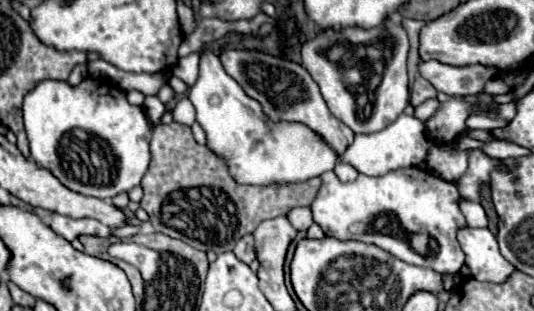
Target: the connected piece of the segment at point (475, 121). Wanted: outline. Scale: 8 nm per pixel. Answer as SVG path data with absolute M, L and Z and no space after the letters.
M474 114L468 118L468 128L480 128L480 130L488 130L488 132L494 128L500 128L504 124L506 124L504 120L494 120L494 118L488 118L482 114Z

